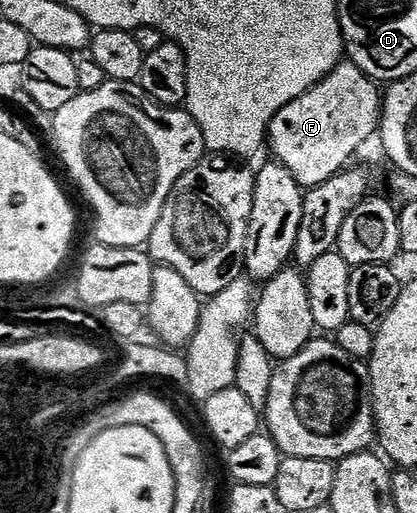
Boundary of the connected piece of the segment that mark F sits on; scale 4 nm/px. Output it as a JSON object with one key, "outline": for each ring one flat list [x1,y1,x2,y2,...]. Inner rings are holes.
{"outline":[[342,61,327,76,323,77,307,93,295,97,269,122,267,132,267,147,273,150,272,158,282,163,291,177,303,189,318,187,320,183,326,183,331,177,335,177,341,171,346,170,349,158,368,141,376,136,381,121,382,92,377,92,378,84,365,75,354,63]]}

